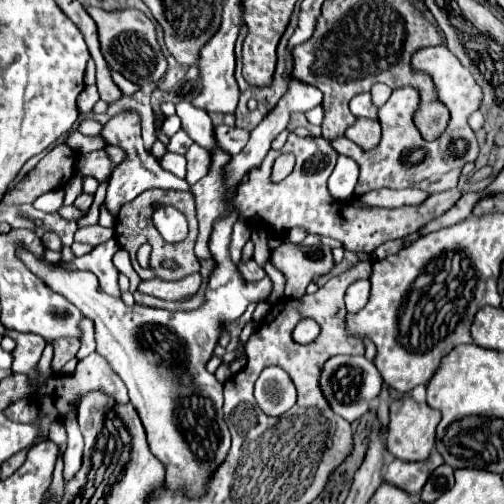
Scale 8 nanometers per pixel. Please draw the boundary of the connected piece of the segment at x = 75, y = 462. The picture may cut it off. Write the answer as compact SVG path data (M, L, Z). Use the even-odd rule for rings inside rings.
M71 416L71 420L65 420L65 428L67 428L67 436L69 436L69 446L67 446L67 452L63 456L63 460L65 460L63 476L65 476L65 480L69 480L69 478L75 476L75 472L81 466L83 436L81 436L81 430L79 430L79 424L77 424L75 416Z

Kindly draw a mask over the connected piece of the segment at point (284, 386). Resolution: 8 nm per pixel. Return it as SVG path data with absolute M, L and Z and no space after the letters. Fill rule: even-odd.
M267 366L261 376L259 376L259 386L265 388L271 384L271 396L255 396L259 408L267 414L267 416L281 416L283 412L287 412L295 400L297 400L297 392L295 386L289 378L289 374L279 368L279 366Z

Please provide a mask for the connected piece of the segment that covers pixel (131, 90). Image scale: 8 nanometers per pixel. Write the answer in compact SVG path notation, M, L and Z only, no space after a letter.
M111 69L111 76L124 95L131 96L131 94L134 94L139 90L139 87L136 84L127 80L121 73Z

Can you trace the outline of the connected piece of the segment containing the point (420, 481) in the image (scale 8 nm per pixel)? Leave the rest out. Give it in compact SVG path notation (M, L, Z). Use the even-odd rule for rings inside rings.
M433 450L433 454L421 462L401 462L395 458L385 468L385 482L395 484L409 494L421 494L421 488L425 486L429 474L441 464L443 464L443 458L439 456L437 450Z

